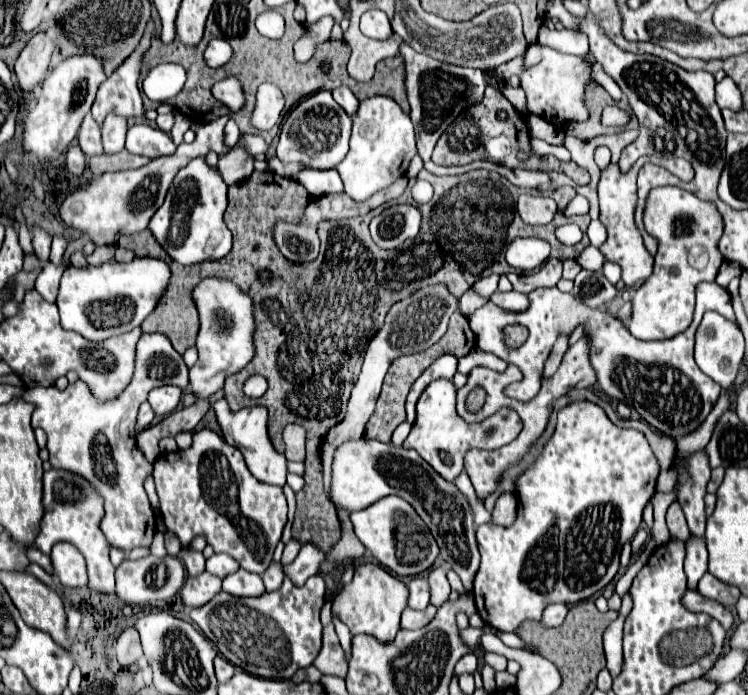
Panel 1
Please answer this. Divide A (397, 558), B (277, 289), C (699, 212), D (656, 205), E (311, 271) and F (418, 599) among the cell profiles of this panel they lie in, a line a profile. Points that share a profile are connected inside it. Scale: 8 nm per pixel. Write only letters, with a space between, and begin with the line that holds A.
A
B E
C D
F

